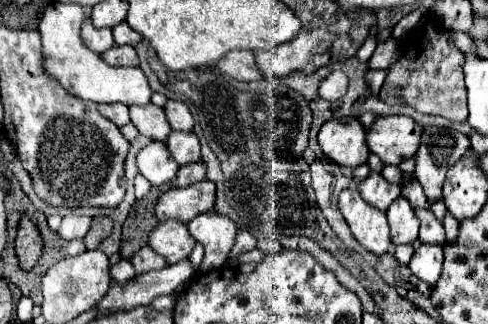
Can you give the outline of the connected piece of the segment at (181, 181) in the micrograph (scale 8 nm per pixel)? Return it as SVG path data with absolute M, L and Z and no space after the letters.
M197 163L197 165L183 165L177 173L175 185L177 187L187 187L187 185L195 185L199 181L205 179L205 165Z

